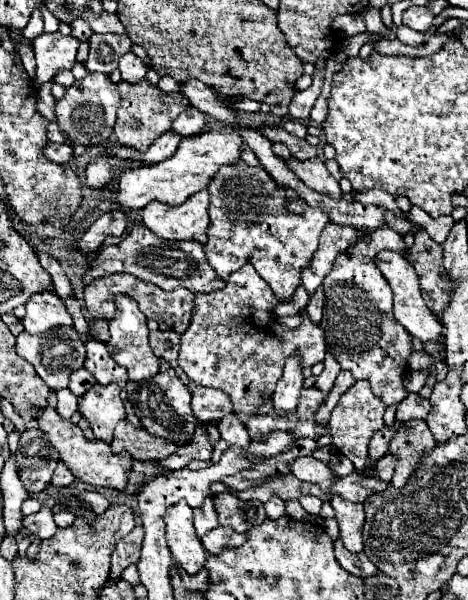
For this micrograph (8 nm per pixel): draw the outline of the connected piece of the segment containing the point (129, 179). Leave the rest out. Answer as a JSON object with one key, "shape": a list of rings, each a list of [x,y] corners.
{"shape":[[[208,131],[192,137],[184,137],[172,157],[166,161],[160,161],[156,165],[146,165],[138,169],[128,169],[120,177],[120,187],[116,201],[124,207],[142,209],[150,201],[158,199],[162,203],[180,205],[184,203],[192,193],[198,193],[208,187],[212,181],[212,175],[222,165],[232,165],[242,159],[242,149],[246,147],[242,135],[238,131]]]}

